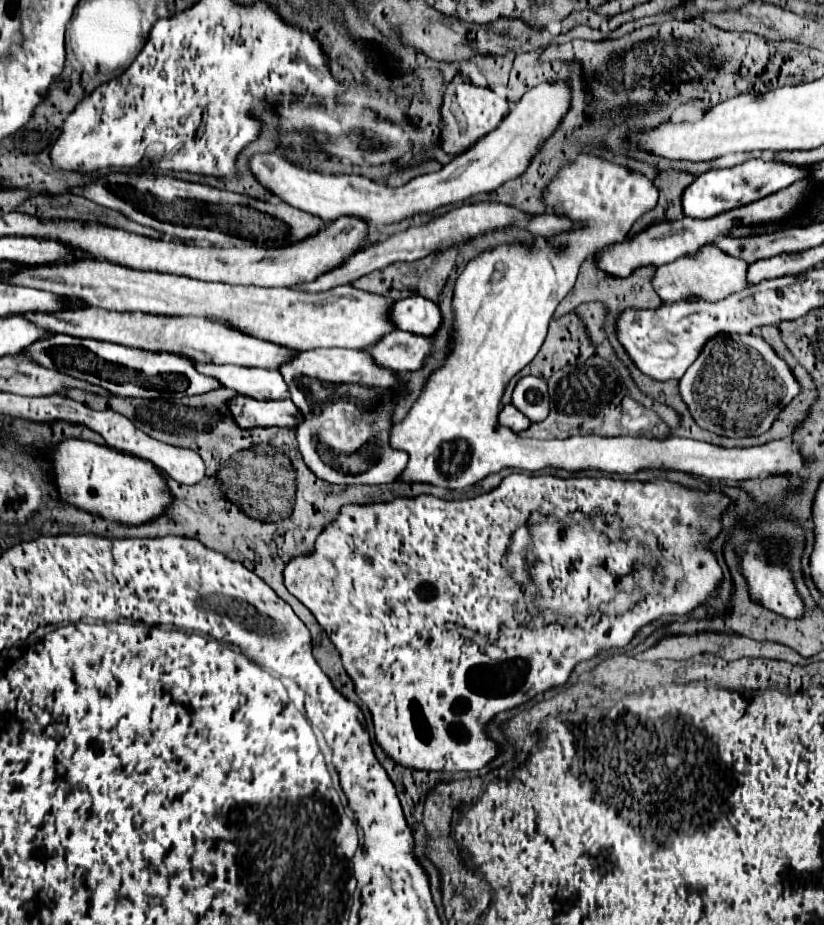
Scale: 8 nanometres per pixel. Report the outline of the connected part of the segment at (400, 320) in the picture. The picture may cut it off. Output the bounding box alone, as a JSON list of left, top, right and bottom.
[392,296,442,336]

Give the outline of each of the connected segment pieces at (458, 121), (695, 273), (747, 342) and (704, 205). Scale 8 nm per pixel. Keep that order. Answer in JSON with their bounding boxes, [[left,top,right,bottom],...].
[[442,84,508,156],[650,244,748,302],[680,336,798,438],[682,160,808,218]]

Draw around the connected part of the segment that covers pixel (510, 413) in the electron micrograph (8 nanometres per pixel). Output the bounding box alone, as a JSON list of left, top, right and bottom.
[498,404,530,432]

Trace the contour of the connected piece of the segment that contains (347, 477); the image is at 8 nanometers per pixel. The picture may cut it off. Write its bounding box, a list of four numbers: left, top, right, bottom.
[278,348,410,484]

